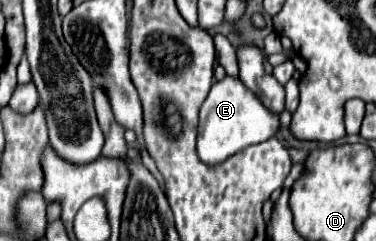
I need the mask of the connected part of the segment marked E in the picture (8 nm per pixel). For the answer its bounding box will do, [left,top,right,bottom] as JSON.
[198,76,280,164]

